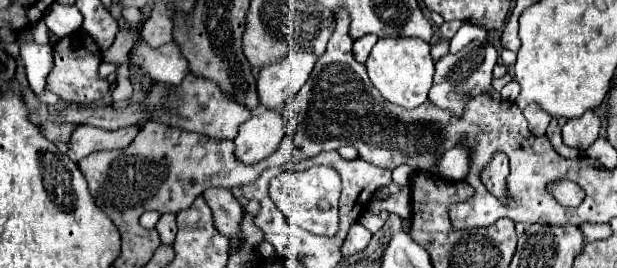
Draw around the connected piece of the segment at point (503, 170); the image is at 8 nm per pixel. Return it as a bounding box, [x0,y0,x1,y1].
[482,153,510,203]

